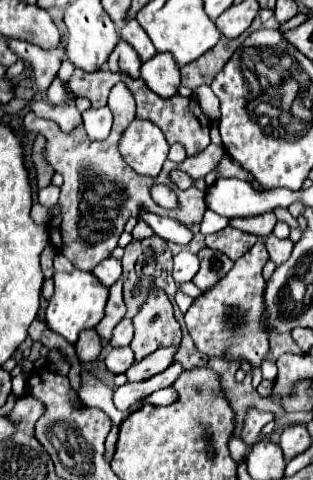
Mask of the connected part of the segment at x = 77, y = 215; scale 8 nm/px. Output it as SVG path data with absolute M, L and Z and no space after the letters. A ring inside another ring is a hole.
M119 82L111 90L109 110L113 112L115 122L113 122L113 130L111 130L109 138L101 140L101 142L89 140L83 126L77 126L71 132L63 132L57 122L37 118L35 114L31 114L31 116L27 114L27 122L25 122L25 128L35 128L37 132L41 132L47 138L47 160L65 178L65 182L61 186L61 198L59 198L63 208L61 208L61 214L57 216L57 220L51 222L51 230L53 230L51 242L59 250L59 254L67 256L73 262L73 266L77 266L79 270L85 270L85 272L91 272L101 260L105 260L109 256L109 252L117 246L117 240L119 240L119 236L125 228L125 222L131 216L139 218L141 212L155 212L159 216L175 218L175 220L183 222L185 226L189 226L191 232L197 234L203 212L207 210L205 192L201 192L197 188L189 188L189 190L175 188L179 206L175 210L165 210L165 208L159 208L153 202L151 186L153 184L167 184L169 186L169 176L167 174L173 168L181 168L183 172L193 176L193 180L197 180L201 176L207 176L221 162L221 158L225 154L223 146L211 143L201 154L197 154L197 158L183 160L179 164L167 160L161 174L155 176L155 178L141 176L141 174L133 172L133 168L129 168L129 164L125 164L125 160L121 158L121 154L117 150L117 142L119 142L123 130L135 118L135 102L133 102L133 96L131 96L131 92L125 84ZM87 178L99 178L99 194L93 194L93 188L91 188L91 194L89 194L89 188L85 186Z

